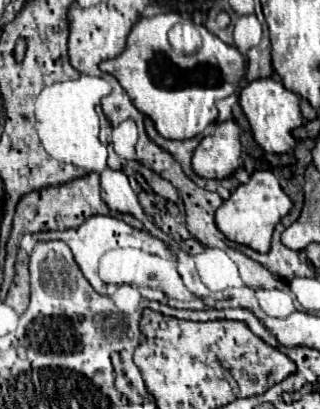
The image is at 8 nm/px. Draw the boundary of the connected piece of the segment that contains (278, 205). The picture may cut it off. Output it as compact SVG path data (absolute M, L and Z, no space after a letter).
M256 170L246 184L240 184L232 196L216 210L216 226L222 230L222 234L236 242L250 246L258 252L270 250L270 240L274 226L280 222L282 216L286 216L292 208L292 200L288 194L280 188L278 178L270 170Z

